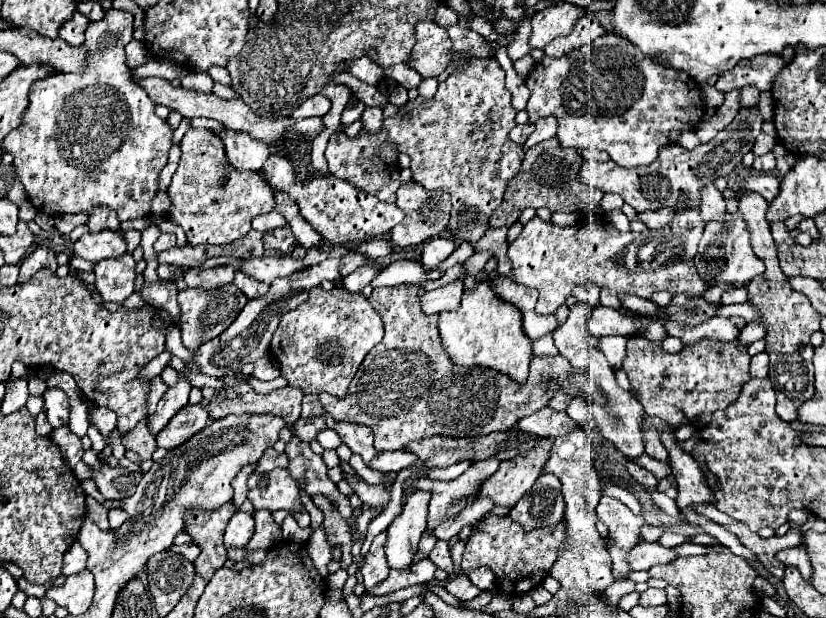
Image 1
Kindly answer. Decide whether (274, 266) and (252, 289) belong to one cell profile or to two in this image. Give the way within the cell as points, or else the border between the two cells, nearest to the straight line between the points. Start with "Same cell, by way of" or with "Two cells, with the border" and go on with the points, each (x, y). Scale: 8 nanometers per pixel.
Two cells, with the border (239, 270), (243, 273), (246, 273), (248, 276), (254, 277), (254, 280), (259, 280), (263, 281), (263, 283), (270, 284)

